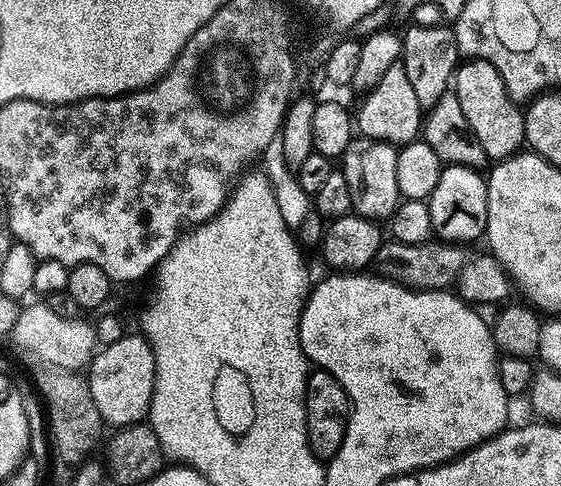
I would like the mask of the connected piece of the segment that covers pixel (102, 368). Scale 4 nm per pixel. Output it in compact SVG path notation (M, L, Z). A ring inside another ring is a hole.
M124 334L118 341L99 347L88 365L88 379L92 402L96 402L96 410L100 410L107 425L114 424L115 429L127 428L149 417L154 393L154 355L145 336Z

